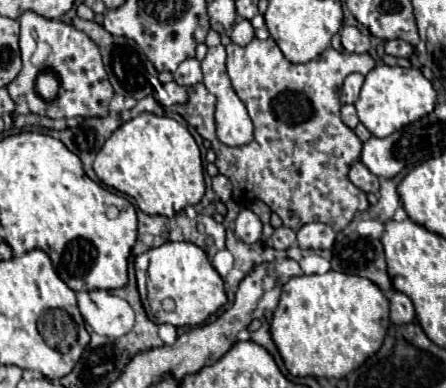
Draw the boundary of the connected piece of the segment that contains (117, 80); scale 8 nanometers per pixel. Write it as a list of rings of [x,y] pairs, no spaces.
[[[78,16],[72,20],[72,24],[78,30],[82,30],[86,36],[90,36],[96,42],[96,46],[100,48],[102,60],[104,60],[104,66],[106,66],[106,72],[108,72],[108,80],[110,80],[110,84],[112,84],[112,88],[114,88],[116,94],[120,94],[120,96],[132,96],[136,100],[152,94],[152,90],[154,90],[154,78],[158,78],[158,72],[152,66],[152,62],[144,56],[144,52],[140,52],[140,46],[136,42],[130,42],[130,40],[124,40],[124,38],[116,38],[110,32],[106,32],[100,24],[82,20]]]

